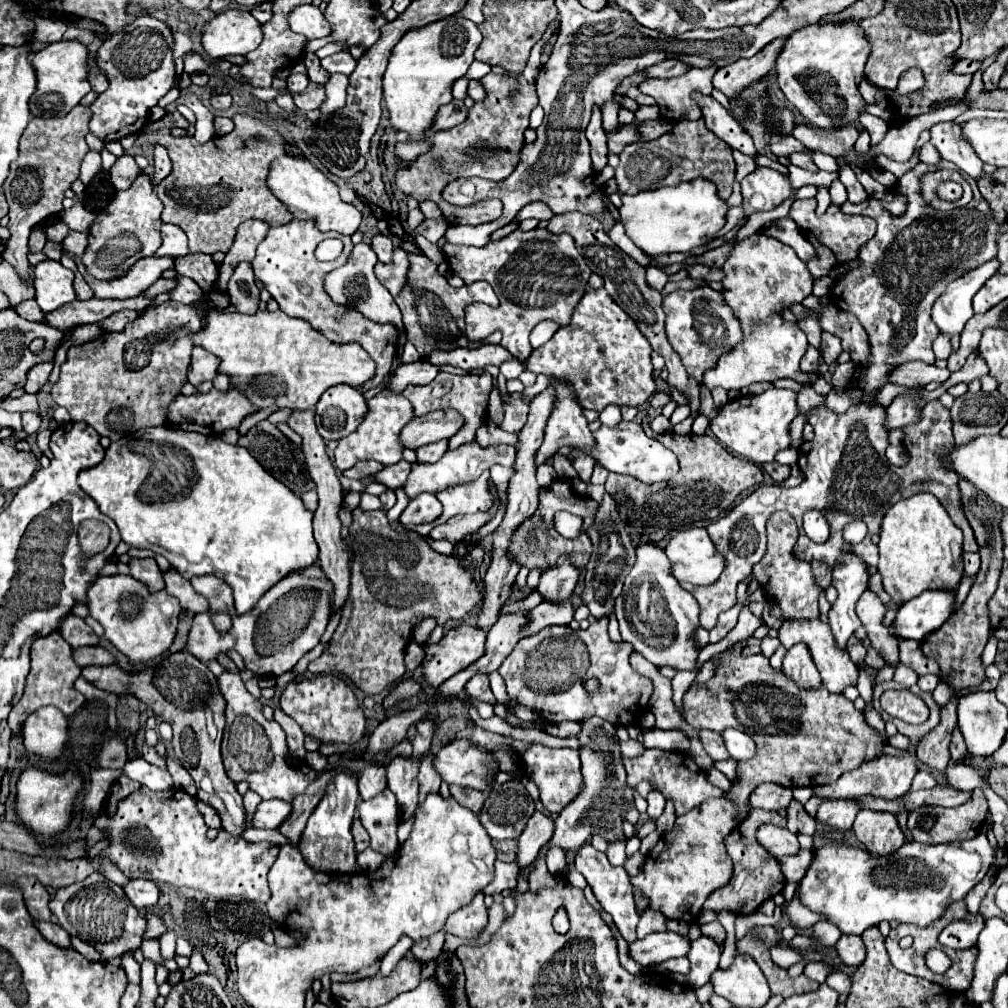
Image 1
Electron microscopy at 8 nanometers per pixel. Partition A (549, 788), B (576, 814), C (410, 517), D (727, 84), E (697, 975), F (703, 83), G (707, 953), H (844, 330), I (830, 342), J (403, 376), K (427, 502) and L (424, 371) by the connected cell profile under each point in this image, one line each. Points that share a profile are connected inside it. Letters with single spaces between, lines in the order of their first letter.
A
B
C K
D
E G
F
H
I
J L

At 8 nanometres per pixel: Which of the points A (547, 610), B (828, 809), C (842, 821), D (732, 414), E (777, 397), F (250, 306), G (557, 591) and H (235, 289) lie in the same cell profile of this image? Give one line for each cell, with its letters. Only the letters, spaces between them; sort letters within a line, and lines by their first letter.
A
B C
D E
F H
G

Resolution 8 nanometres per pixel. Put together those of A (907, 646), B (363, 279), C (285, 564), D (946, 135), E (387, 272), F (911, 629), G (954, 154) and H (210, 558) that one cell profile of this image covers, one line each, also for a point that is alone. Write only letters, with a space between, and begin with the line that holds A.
A
B
C H
D G
E
F

